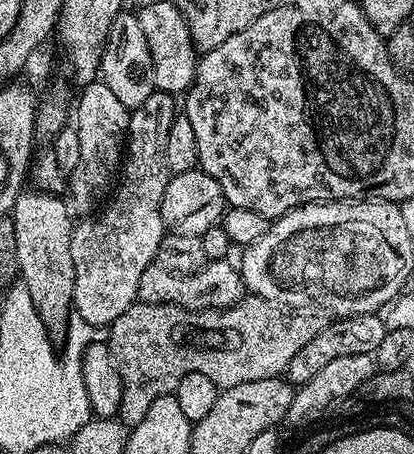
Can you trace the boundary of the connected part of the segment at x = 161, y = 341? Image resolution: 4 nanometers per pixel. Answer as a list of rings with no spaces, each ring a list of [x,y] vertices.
[[[244,295],[236,305],[231,305],[228,309],[183,309],[180,305],[154,305],[153,303],[136,300],[134,305],[130,305],[110,325],[109,330],[111,354],[115,357],[115,367],[121,375],[121,383],[123,384],[123,395],[121,397],[118,420],[128,427],[133,427],[137,423],[141,423],[141,419],[145,419],[145,411],[149,411],[149,407],[153,407],[153,399],[172,396],[175,388],[181,383],[181,379],[185,379],[185,375],[189,375],[190,373],[205,375],[209,379],[213,379],[213,383],[218,385],[220,390],[237,387],[237,383],[253,383],[257,379],[283,377],[286,374],[290,361],[293,359],[293,355],[297,355],[297,351],[301,351],[301,347],[305,347],[305,343],[309,343],[309,339],[313,339],[313,335],[317,332],[317,325],[314,325],[307,318],[307,315],[304,315],[302,312],[292,311],[284,306],[266,301],[263,297]]]

